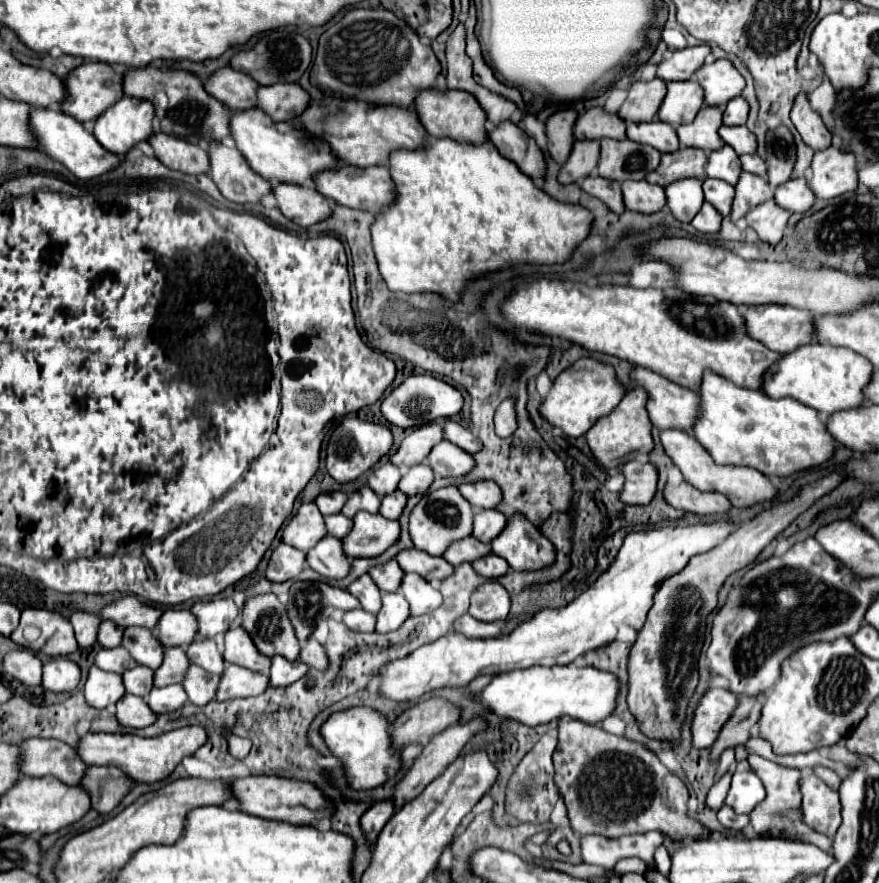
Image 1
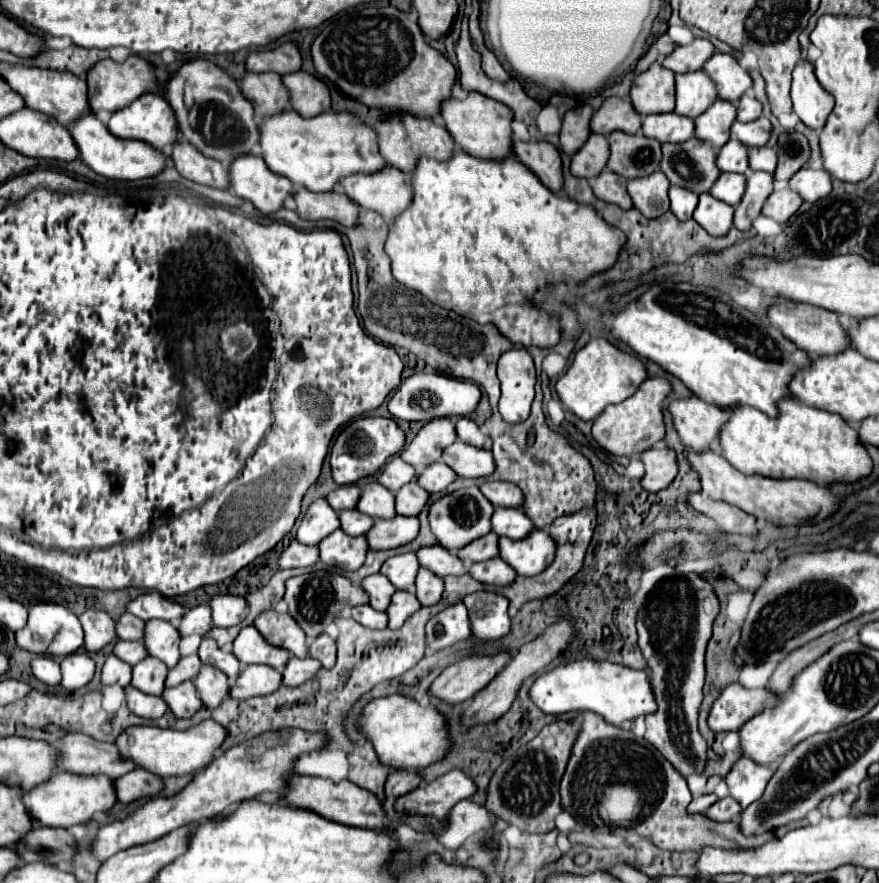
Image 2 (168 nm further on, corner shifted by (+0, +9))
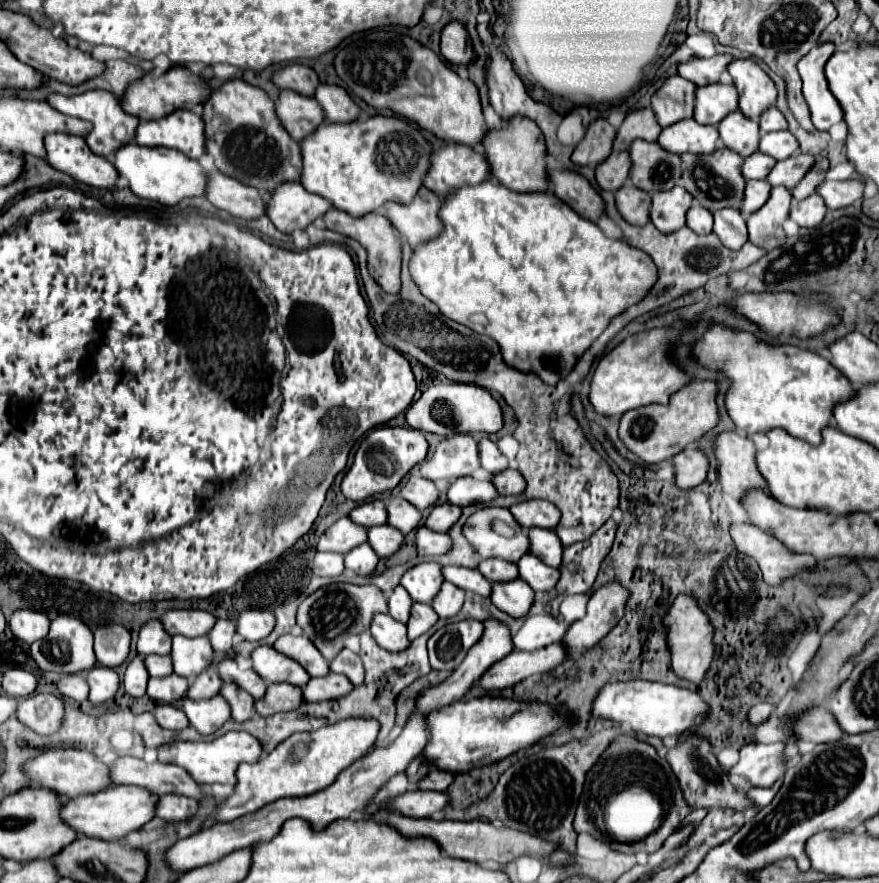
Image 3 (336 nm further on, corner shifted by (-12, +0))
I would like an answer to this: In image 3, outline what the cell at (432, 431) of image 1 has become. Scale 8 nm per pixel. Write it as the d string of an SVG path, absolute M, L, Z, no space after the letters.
M470 434L444 438L436 452L420 464L420 474L428 480L456 480L480 470L478 444Z

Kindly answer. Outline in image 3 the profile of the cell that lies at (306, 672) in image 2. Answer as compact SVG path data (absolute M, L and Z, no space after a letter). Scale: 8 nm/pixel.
M330 672L328 676L322 678L312 678L304 688L304 700L306 702L320 702L320 700L334 700L340 698L344 694L348 694L354 688L354 684L342 676L342 674L334 674Z

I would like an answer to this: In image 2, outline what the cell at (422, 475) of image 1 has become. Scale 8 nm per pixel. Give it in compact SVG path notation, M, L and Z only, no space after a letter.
M432 463L428 465L424 471L420 471L416 475L416 483L426 489L428 493L436 493L436 491L442 491L448 483L452 483L456 479L454 471L450 467L446 467L444 463Z

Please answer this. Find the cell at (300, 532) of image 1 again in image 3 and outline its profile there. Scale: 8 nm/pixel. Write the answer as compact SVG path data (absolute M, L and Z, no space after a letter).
M340 518L322 534L318 542L318 550L346 554L352 548L364 544L366 540L368 540L368 530L364 526L354 524L350 518Z

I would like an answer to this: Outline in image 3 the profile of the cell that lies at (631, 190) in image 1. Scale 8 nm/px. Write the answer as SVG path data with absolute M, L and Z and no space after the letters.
M674 186L668 192L658 192L652 196L652 210L650 218L654 226L662 234L670 234L686 226L686 212L692 206L692 196L682 188Z

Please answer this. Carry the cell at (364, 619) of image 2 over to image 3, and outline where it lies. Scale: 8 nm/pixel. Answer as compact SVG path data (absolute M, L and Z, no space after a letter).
M390 614L374 616L370 632L378 646L388 652L402 652L410 646L410 640L406 636L406 624L396 622Z

